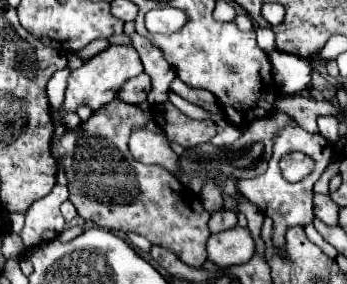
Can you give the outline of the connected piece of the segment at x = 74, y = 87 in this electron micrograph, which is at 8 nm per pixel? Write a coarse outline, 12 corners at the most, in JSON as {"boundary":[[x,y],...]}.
{"boundary":[[111,45],[71,71],[65,101],[51,109],[51,143],[67,131],[59,111],[99,111],[143,73],[133,47]]}

